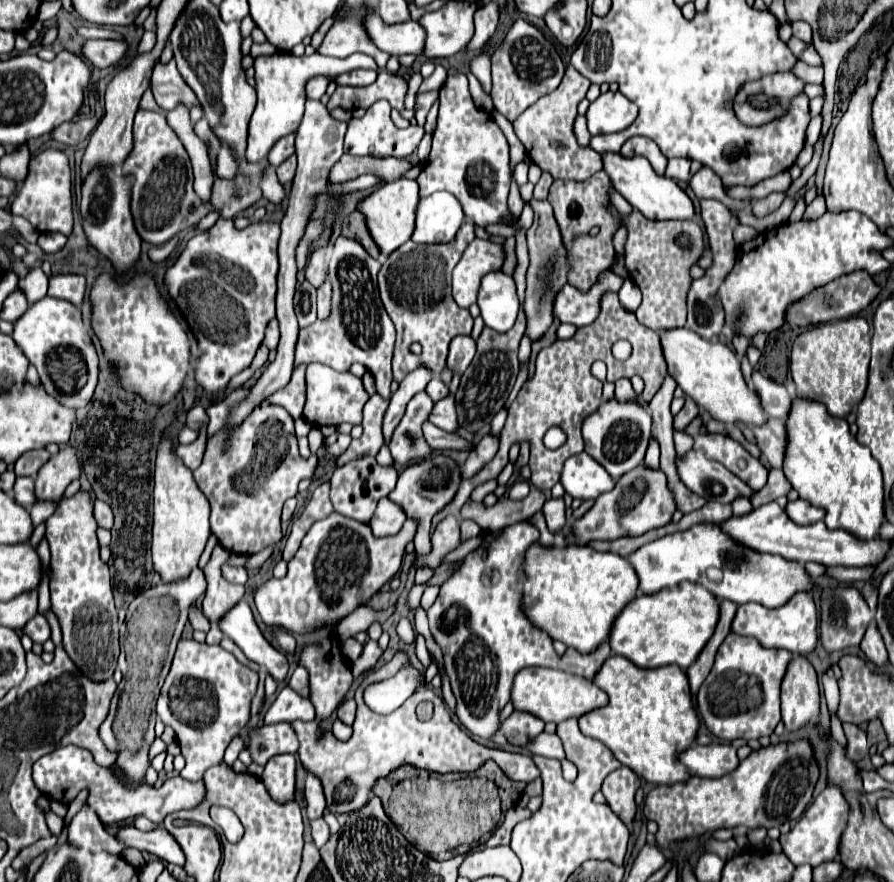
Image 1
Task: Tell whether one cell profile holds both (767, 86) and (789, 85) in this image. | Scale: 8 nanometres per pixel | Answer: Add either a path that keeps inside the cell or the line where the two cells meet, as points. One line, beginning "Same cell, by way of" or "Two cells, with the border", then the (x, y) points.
Same cell, by way of (778, 87)

